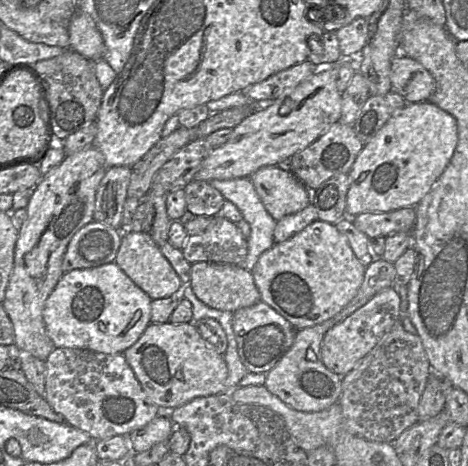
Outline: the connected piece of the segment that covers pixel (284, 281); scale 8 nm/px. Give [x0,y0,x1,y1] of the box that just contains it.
[251,219,366,331]

